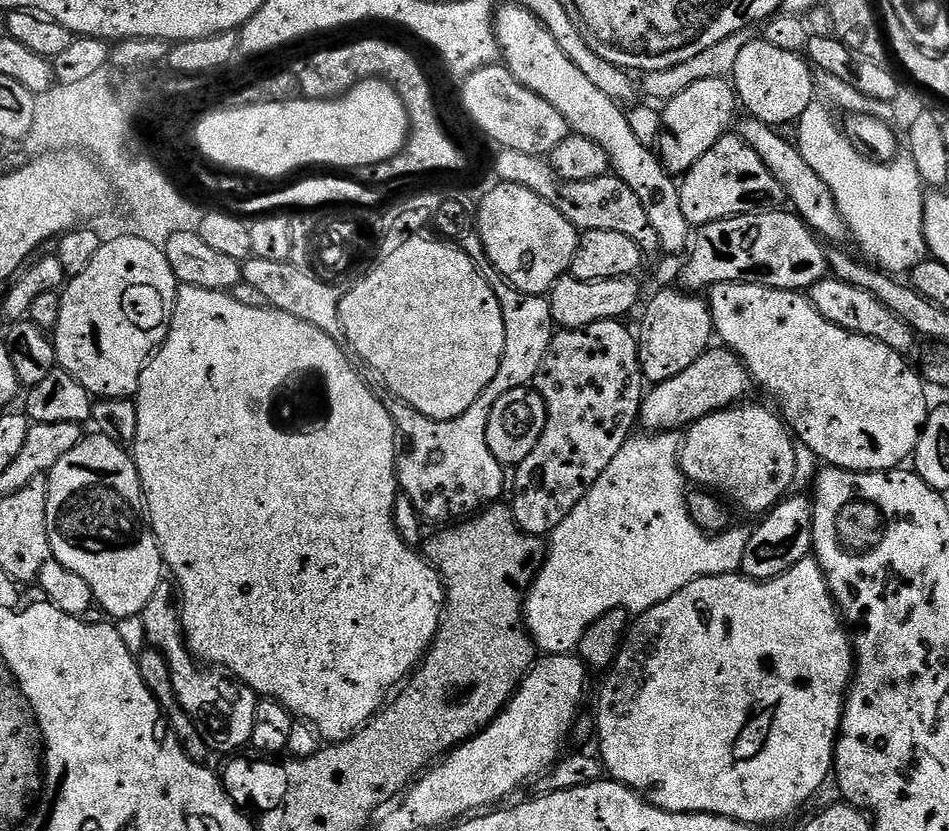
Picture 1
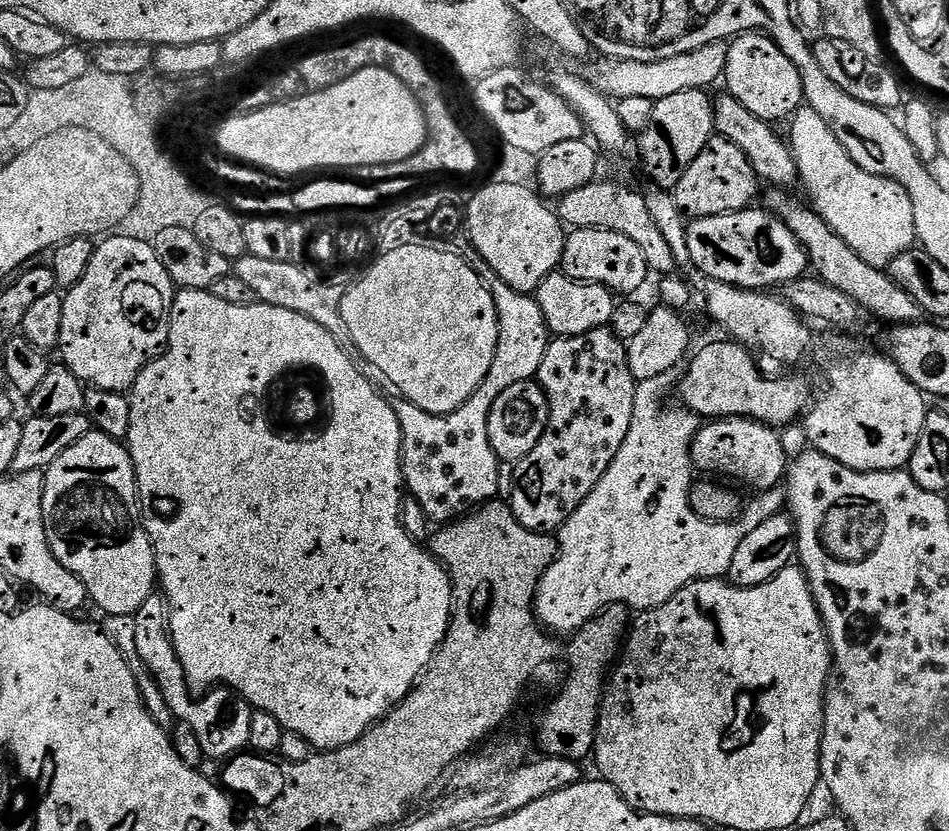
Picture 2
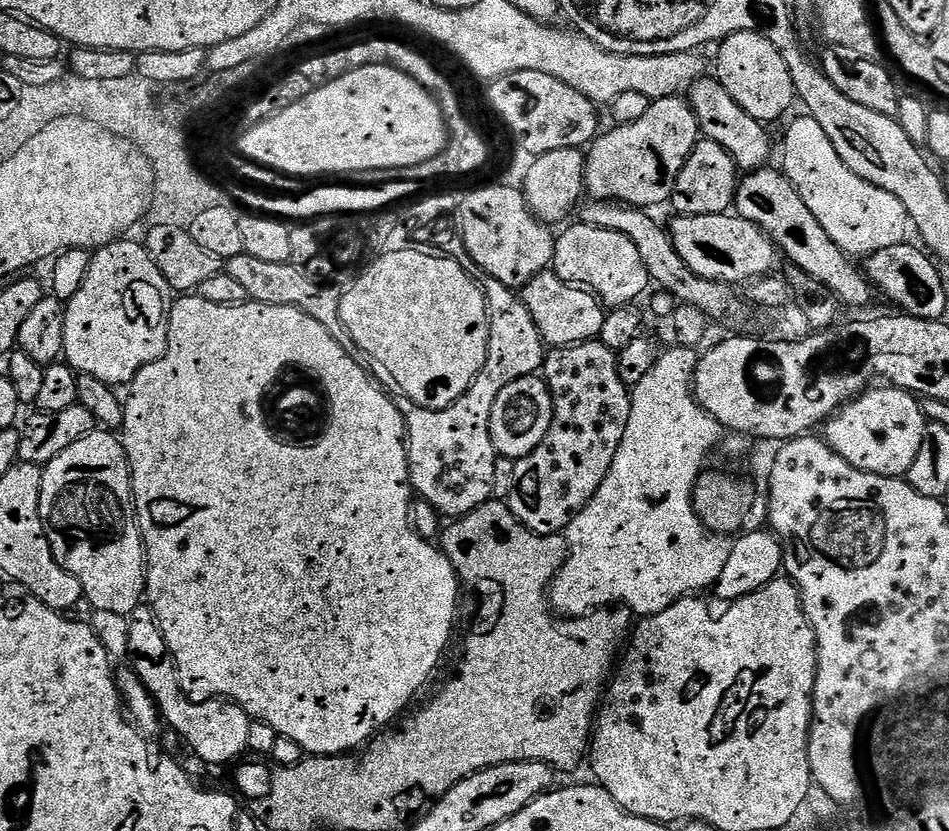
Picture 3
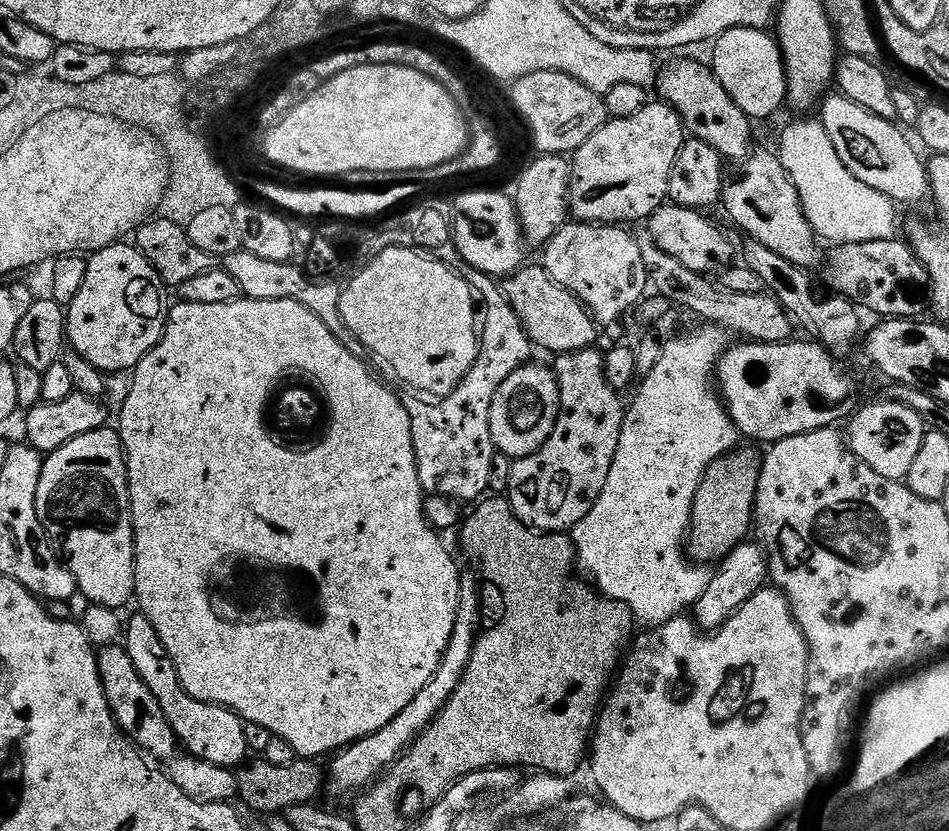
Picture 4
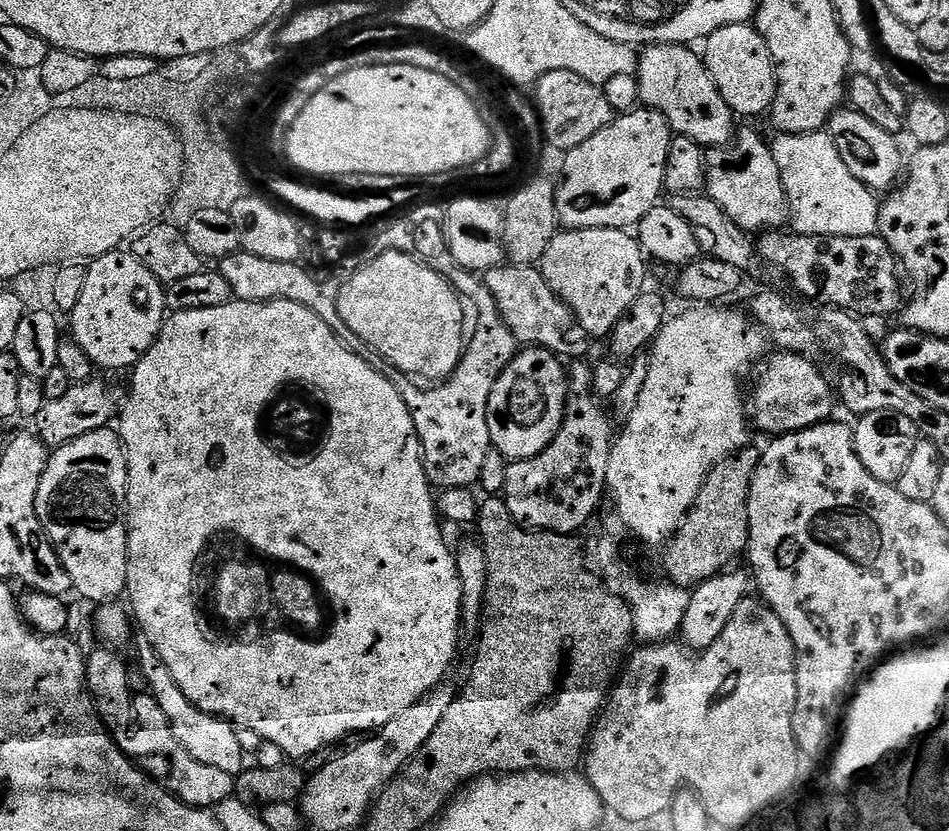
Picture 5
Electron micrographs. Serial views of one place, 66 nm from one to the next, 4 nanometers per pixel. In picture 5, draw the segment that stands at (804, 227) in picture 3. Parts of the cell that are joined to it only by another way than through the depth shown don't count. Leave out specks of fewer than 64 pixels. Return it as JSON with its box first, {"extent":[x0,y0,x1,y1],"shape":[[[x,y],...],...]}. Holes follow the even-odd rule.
{"extent":[706,127,789,234],"shape":[[[741,127],[734,146],[707,149],[706,163],[706,195],[718,202],[718,206],[722,206],[722,210],[726,210],[726,214],[730,214],[730,218],[734,218],[745,232],[763,234],[783,229],[789,223],[788,199],[778,162],[774,162],[769,141],[764,141],[754,129]]]}

